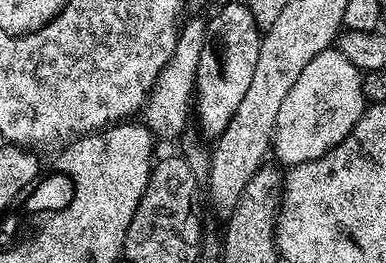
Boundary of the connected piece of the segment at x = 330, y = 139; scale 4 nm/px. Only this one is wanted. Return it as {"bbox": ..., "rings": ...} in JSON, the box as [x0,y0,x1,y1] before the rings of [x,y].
{"bbox":[273,49,365,168],"rings":[[[337,49],[317,53],[317,57],[305,65],[277,112],[273,155],[284,168],[321,157],[351,132],[365,110],[364,76],[364,72]]]}

